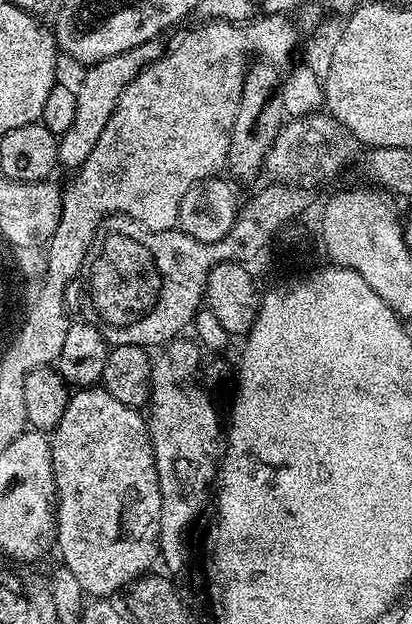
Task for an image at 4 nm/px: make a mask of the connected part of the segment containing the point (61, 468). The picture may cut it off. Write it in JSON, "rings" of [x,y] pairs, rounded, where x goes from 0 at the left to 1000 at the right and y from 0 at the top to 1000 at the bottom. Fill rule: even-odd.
{"rings":[[[194,620],[167,635],[160,665],[124,696],[121,712],[141,798],[131,867],[141,880],[146,873],[143,897],[180,918],[216,958],[269,958],[269,950],[308,946],[333,925],[362,917],[388,885],[393,793],[359,676],[248,620]]]}

